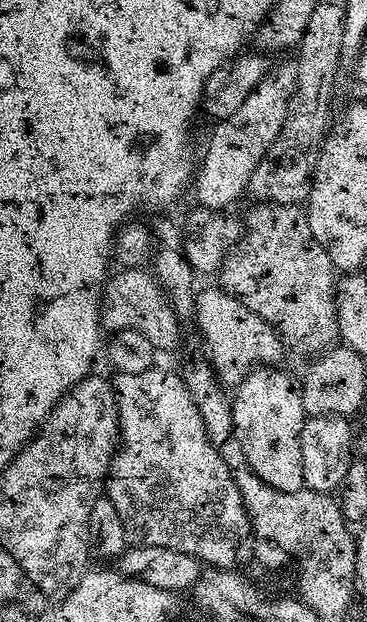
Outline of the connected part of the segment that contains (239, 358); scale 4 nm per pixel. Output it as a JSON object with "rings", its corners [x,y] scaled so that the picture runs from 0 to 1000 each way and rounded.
{"rings":[[[586,460],[586,463],[561,463],[540,476],[540,527],[561,539],[561,566],[569,584],[578,587],[597,613],[616,621],[643,621],[662,611],[673,598],[695,588],[736,588],[766,576],[774,568],[768,545],[708,511],[708,505],[687,505],[665,486],[654,486],[632,473],[621,473],[613,463]]]}

